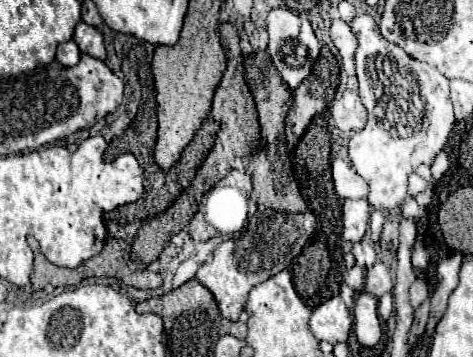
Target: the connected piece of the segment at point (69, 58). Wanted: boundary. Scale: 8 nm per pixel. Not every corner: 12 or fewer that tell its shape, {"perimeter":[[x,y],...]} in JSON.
{"perimeter":[[74,41],[58,47],[56,59],[64,67],[80,61],[80,49]]}

